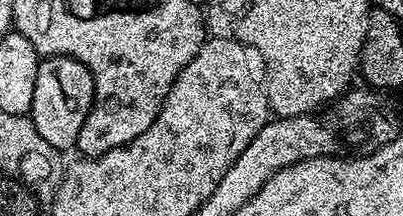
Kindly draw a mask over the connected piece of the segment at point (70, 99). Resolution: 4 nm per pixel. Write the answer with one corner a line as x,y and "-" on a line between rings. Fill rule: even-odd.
45,57
40,60
29,116
37,127
37,135
41,135
49,147
66,151
78,146
81,127
85,127
85,119
94,101
93,75
89,75
81,62
72,57

